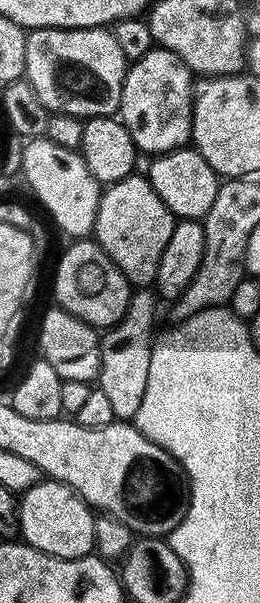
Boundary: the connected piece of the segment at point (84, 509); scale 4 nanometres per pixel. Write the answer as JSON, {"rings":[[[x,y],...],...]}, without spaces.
{"rings":[[[42,479],[34,487],[19,494],[16,510],[18,533],[23,544],[55,557],[86,557],[96,544],[93,510],[76,492],[60,481]]]}

